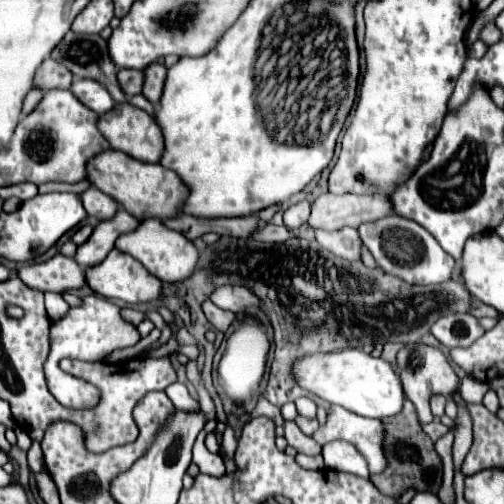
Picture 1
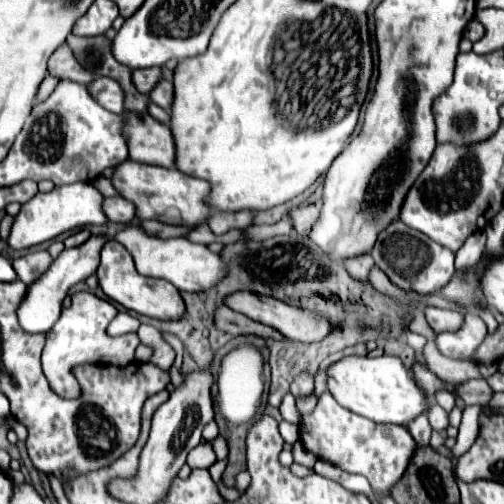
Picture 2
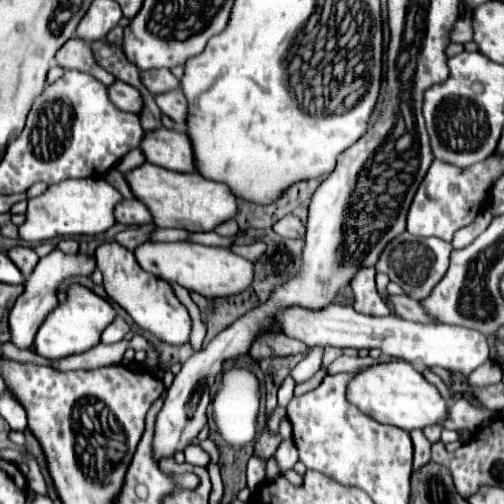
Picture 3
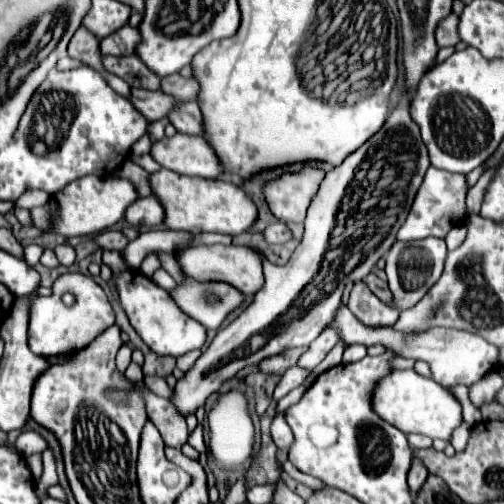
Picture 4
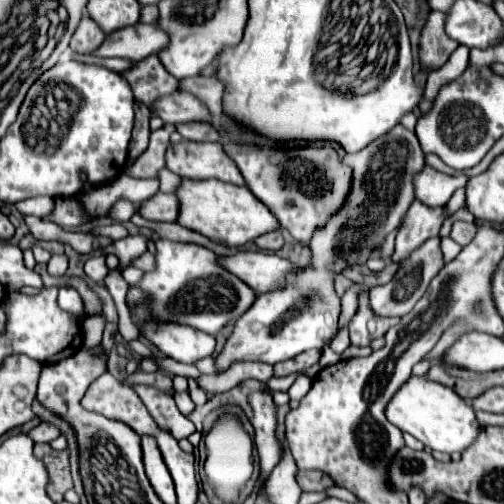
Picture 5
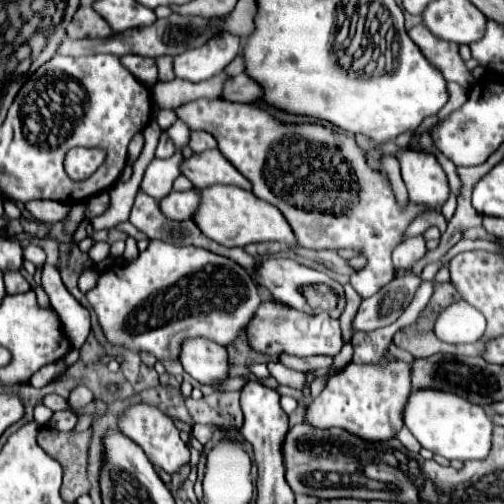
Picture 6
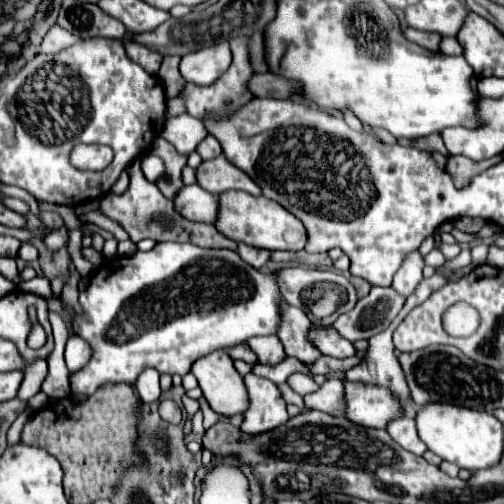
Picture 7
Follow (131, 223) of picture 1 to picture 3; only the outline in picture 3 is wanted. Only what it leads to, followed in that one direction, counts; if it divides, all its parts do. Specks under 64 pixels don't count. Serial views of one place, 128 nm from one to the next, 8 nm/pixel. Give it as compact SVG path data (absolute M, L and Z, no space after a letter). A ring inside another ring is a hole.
M58 248L54 252L50 252L48 256L40 258L38 266L34 268L34 272L30 274L30 280L24 282L24 292L18 296L12 312L10 312L10 332L12 332L12 344L16 344L18 348L30 348L34 342L34 336L40 328L40 324L44 322L44 316L48 316L48 312L52 312L52 308L56 308L58 298L58 286L74 276L90 276L96 268L96 260L90 254L64 254Z

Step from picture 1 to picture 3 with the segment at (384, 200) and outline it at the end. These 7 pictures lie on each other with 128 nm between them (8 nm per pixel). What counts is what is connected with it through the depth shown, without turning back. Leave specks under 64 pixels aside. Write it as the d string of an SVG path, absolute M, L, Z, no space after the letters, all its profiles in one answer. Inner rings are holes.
M286 214L282 220L278 220L274 224L274 232L278 232L284 238L304 238L306 226L302 224L302 220L298 216Z

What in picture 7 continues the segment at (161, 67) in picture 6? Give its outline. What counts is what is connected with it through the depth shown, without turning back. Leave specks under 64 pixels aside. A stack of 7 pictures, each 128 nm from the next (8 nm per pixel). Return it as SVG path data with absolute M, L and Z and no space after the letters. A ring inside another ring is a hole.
M166 56L162 60L162 68L160 68L160 74L158 74L170 96L178 94L178 90L184 86L184 78L178 72L178 62L180 62L178 56Z

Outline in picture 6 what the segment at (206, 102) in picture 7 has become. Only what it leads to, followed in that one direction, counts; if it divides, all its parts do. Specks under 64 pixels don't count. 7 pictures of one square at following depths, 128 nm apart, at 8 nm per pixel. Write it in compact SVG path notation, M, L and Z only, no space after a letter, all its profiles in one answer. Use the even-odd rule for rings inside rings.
M222 72L206 82L188 82L188 80L174 78L170 82L158 82L152 94L160 108L178 108L180 104L198 100L198 98L220 98L222 82L226 78L228 76Z

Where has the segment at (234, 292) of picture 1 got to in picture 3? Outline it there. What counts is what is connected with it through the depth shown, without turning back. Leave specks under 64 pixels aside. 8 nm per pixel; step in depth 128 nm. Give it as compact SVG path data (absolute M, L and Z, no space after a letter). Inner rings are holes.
M330 304L328 308L310 312L306 308L280 308L276 312L276 320L280 320L282 334L304 342L308 348L314 346L338 346L338 348L380 348L384 354L402 358L406 362L422 362L424 366L442 366L446 370L456 370L470 374L480 364L490 358L488 342L480 332L472 332L470 328L448 326L448 324L418 324L408 322L398 316L374 318L356 312L352 306Z

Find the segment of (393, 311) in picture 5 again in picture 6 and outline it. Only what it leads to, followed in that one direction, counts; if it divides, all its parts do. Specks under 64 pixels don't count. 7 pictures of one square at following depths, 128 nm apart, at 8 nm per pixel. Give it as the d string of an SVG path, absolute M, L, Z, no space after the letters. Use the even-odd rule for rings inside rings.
M412 274L388 282L384 288L380 288L380 292L360 304L360 310L354 318L354 330L370 332L392 324L412 302L412 296L416 294L416 288L420 288L420 284L422 278Z

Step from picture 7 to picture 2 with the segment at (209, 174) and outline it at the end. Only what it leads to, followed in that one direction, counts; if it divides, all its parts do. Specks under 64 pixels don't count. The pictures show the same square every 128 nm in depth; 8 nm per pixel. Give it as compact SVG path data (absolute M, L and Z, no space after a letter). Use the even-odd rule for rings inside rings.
M124 112L128 120L128 150L134 162L172 168L176 150L174 138L166 124L154 120L150 114L136 116L136 112Z

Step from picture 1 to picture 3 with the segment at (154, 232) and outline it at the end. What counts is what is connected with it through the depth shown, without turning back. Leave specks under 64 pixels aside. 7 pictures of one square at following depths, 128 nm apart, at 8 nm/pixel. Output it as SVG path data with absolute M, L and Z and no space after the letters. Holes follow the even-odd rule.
M144 242L134 250L134 256L142 270L162 280L176 282L206 298L238 294L252 282L252 262L234 254L230 248L204 246L196 242Z

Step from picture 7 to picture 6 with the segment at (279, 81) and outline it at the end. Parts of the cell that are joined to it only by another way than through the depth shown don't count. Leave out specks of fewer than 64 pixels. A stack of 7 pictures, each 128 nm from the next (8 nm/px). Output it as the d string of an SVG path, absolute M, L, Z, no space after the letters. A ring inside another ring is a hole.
M238 74L228 84L224 84L224 96L222 100L234 100L234 102L254 102L262 96L262 88L250 80L246 74Z

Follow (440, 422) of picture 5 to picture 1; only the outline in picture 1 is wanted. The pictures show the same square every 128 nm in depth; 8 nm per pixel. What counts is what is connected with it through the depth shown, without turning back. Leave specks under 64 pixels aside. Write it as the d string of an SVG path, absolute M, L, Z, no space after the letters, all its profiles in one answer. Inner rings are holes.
M340 350L322 354L298 356L292 364L292 376L296 384L328 404L342 406L354 414L368 418L388 418L402 410L404 390L394 368L362 350Z

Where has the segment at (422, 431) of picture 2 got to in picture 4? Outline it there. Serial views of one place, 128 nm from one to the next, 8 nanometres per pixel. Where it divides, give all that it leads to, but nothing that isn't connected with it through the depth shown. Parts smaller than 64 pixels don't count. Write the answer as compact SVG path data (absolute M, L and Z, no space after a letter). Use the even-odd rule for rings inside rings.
M416 456L412 458L412 468L408 472L408 486L410 486L410 492L412 496L416 496L416 492L420 490L420 486L426 482L428 478L428 470L420 464L420 460L416 460Z

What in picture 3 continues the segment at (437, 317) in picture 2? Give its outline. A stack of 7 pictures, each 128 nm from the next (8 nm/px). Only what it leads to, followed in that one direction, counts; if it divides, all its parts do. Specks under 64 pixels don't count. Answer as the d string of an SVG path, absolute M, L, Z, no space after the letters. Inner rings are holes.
M390 296L396 308L396 314L404 320L412 320L412 322L424 322L424 324L432 324L434 320L428 320L428 312L424 312L424 308L420 308L420 302L408 298L408 296Z

